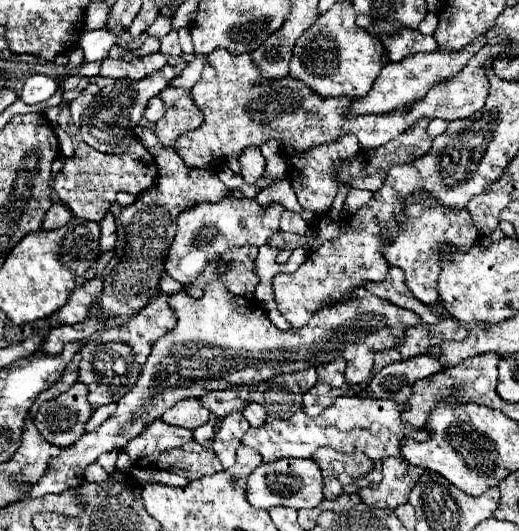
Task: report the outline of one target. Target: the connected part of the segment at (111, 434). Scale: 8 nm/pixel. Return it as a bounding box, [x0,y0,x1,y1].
[28,260,422,498]

